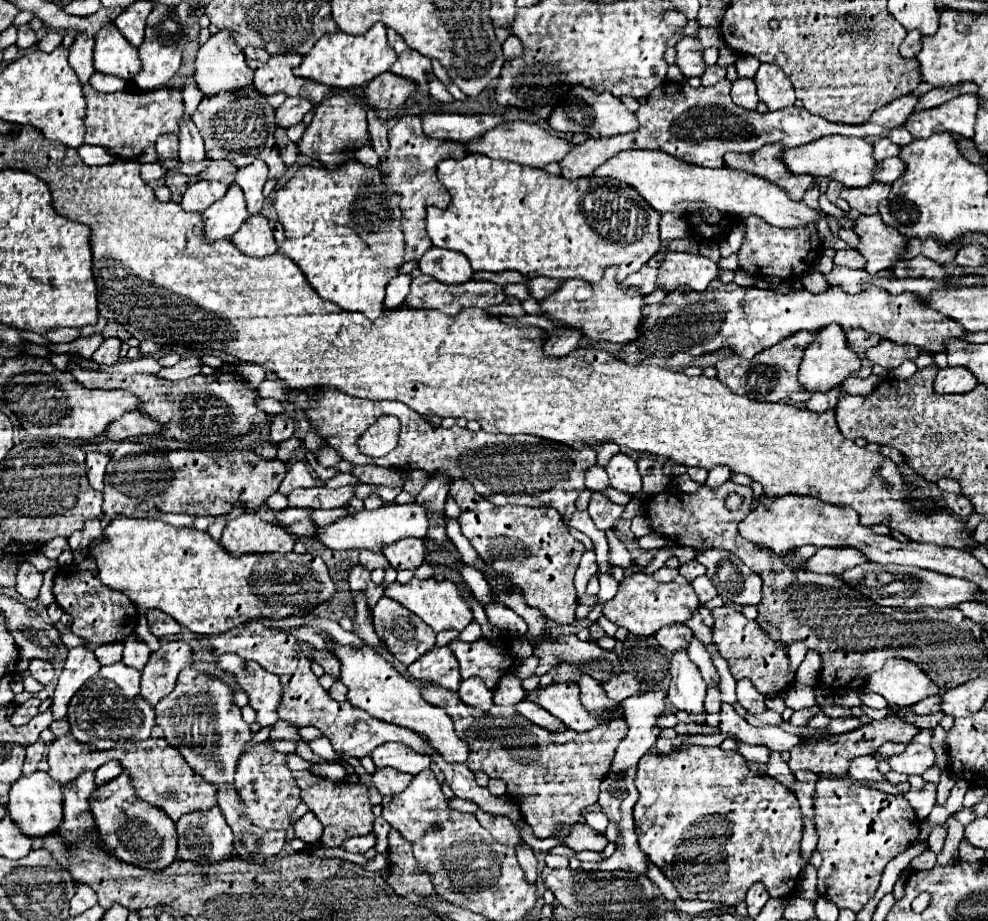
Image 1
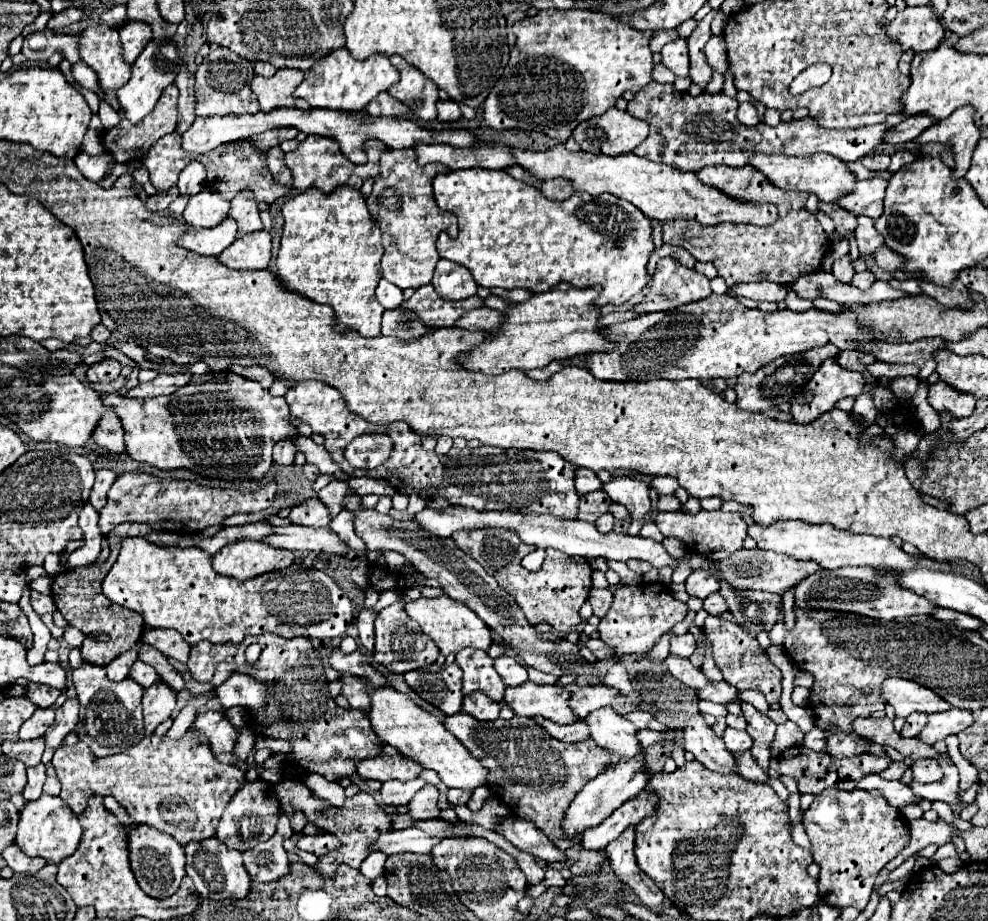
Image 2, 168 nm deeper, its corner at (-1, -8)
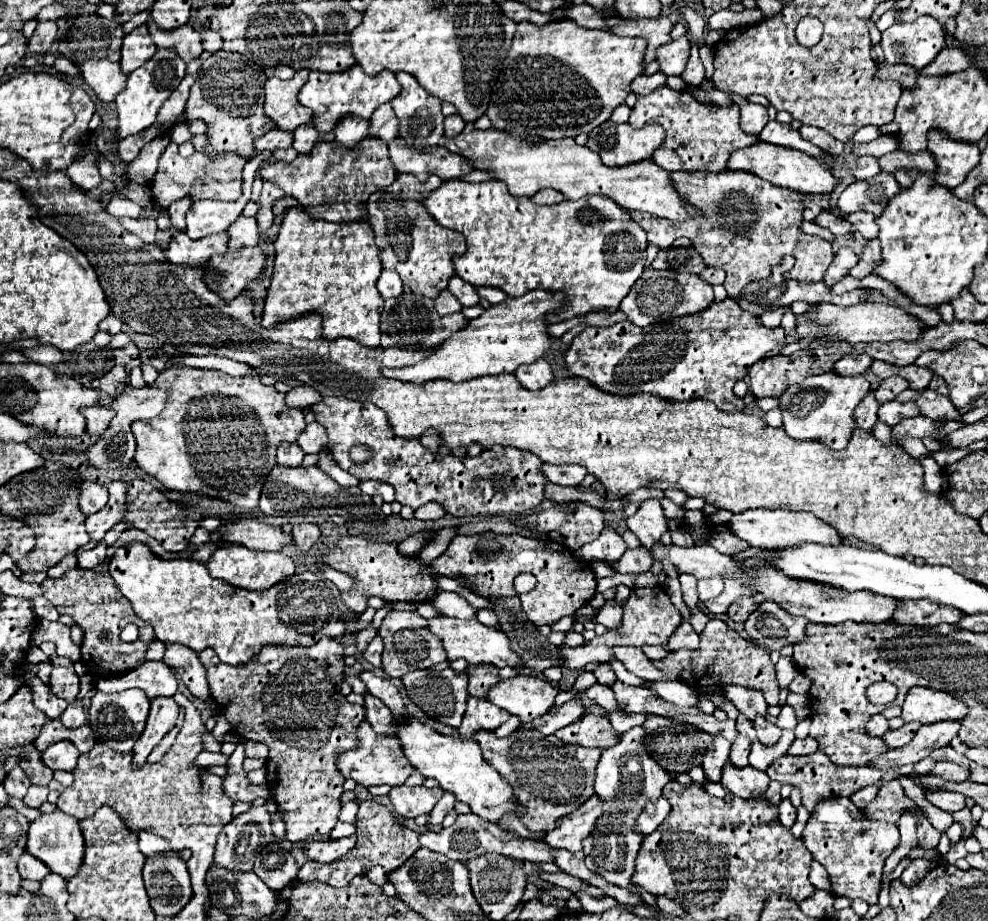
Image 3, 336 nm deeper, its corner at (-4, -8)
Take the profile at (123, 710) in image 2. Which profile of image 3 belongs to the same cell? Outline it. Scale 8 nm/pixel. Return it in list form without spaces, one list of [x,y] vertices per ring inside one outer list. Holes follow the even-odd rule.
[[[125,690],[119,694],[97,692],[89,710],[89,724],[97,742],[111,746],[119,752],[131,752],[135,740],[141,736],[149,714],[149,698],[141,690]]]

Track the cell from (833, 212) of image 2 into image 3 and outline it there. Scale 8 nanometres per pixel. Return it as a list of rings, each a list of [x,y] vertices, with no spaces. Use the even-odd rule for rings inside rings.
[[[821,212],[817,218],[815,218],[815,222],[821,226],[821,228],[827,228],[831,234],[835,234],[835,236],[845,236],[845,234],[849,234],[851,230],[853,230],[853,226],[845,220],[845,218],[837,218],[833,212]]]

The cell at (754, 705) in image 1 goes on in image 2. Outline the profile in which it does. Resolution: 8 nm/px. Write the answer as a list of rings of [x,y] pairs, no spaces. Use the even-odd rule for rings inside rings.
[[[740,702],[742,706],[742,714],[748,722],[748,728],[746,732],[752,736],[754,740],[754,748],[752,748],[752,756],[756,758],[758,766],[764,768],[768,772],[768,766],[770,766],[770,742],[774,738],[774,732],[776,732],[776,724],[762,712],[758,712],[752,704],[748,702]]]

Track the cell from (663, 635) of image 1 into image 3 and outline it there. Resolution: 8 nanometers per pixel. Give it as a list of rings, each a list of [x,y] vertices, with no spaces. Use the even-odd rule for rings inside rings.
[[[683,620],[673,636],[667,642],[667,650],[677,650],[677,648],[697,648],[699,646],[699,634],[693,630],[693,626]]]

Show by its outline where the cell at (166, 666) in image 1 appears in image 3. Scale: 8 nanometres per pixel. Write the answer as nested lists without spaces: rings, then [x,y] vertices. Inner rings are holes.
[[[155,698],[151,700],[151,712],[147,718],[147,726],[139,740],[133,746],[133,766],[143,766],[147,756],[161,742],[161,738],[175,726],[179,714],[179,706],[173,698]]]

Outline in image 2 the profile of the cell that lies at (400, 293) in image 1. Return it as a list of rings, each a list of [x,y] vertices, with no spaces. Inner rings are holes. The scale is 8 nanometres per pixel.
[[[382,278],[378,288],[376,288],[376,298],[386,310],[394,310],[394,308],[398,308],[402,304],[404,294],[402,294],[402,290],[398,286],[394,286],[394,284],[390,284],[390,282],[386,282]]]

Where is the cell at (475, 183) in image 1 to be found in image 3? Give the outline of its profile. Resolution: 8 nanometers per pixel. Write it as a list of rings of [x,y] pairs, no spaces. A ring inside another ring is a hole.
[[[449,180],[443,182],[437,190],[433,190],[425,200],[423,200],[425,210],[429,212],[429,216],[437,222],[443,224],[443,228],[451,228],[457,230],[465,236],[467,240],[467,252],[463,256],[455,256],[453,264],[455,264],[455,274],[461,276],[465,282],[473,284],[473,286],[491,286],[491,288],[499,288],[503,290],[507,296],[523,296],[529,290],[547,290],[547,292],[563,292],[565,294],[565,304],[561,306],[561,310],[557,312],[549,312],[549,324],[555,322],[563,322],[569,320],[573,316],[583,316],[587,312],[615,312],[619,308],[619,302],[629,294],[631,286],[637,282],[637,278],[641,276],[643,268],[645,268],[645,250],[649,246],[647,238],[645,238],[645,230],[629,216],[629,212],[625,212],[621,206],[617,206],[613,200],[607,200],[605,196],[585,196],[579,200],[563,200],[559,204],[553,206],[537,206],[531,202],[531,198],[513,198],[507,192],[507,186],[503,182],[497,180],[489,180],[489,182],[479,182],[479,184],[469,184],[463,180]]]

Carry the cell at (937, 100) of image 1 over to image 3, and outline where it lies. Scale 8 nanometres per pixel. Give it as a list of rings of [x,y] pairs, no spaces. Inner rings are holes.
[[[879,136],[877,140],[865,142],[865,144],[857,144],[853,146],[853,154],[855,156],[873,156],[873,158],[881,158],[893,150],[899,148],[899,142],[895,136]]]

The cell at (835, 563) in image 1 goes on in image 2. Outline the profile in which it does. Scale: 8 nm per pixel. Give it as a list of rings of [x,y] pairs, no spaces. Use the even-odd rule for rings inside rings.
[[[760,548],[740,550],[740,552],[732,554],[728,560],[716,562],[714,566],[722,572],[722,578],[728,580],[730,586],[734,586],[734,588],[740,588],[740,590],[752,588],[752,590],[766,590],[766,592],[778,592],[778,594],[784,594],[794,584],[800,584],[800,580],[804,580],[806,576],[824,570],[820,564],[814,564],[812,560],[802,562],[802,560],[792,558],[792,556],[766,552],[766,550],[760,550]]]

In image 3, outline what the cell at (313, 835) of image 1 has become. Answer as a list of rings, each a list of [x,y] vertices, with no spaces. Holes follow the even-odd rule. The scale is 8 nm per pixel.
[[[355,834],[339,838],[339,840],[323,840],[323,842],[307,842],[303,844],[305,854],[309,856],[309,860],[315,862],[333,862],[337,858],[341,858],[343,854],[347,854],[353,846],[355,846]]]

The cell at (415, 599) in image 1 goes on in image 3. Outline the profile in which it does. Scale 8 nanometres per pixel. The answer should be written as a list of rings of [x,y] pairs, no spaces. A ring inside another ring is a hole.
[[[441,616],[441,618],[431,618],[427,622],[429,622],[429,630],[443,640],[443,646],[445,646],[445,652],[447,652],[449,660],[465,658],[469,664],[491,664],[491,666],[497,666],[497,668],[511,666],[515,670],[523,668],[521,658],[511,650],[509,638],[505,636],[505,632],[485,626],[477,618],[473,618],[473,620],[457,620],[457,618]]]

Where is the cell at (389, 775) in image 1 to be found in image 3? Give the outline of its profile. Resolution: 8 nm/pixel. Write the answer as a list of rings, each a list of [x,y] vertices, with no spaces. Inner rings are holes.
[[[393,786],[389,792],[391,804],[403,818],[417,818],[421,814],[429,814],[441,796],[443,796],[441,788],[425,788],[425,786],[413,786],[413,788]]]

